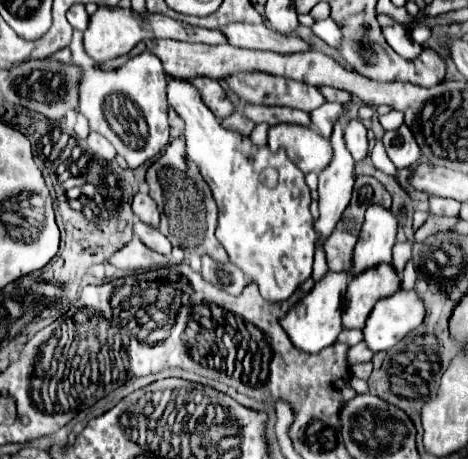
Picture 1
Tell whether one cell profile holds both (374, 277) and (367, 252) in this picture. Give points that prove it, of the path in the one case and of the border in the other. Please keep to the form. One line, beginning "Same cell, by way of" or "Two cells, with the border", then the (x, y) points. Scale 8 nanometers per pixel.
Two cells, with the border (350, 279), (354, 279), (355, 276), (362, 275), (362, 273), (366, 272), (369, 268), (379, 267), (379, 264), (391, 263)

